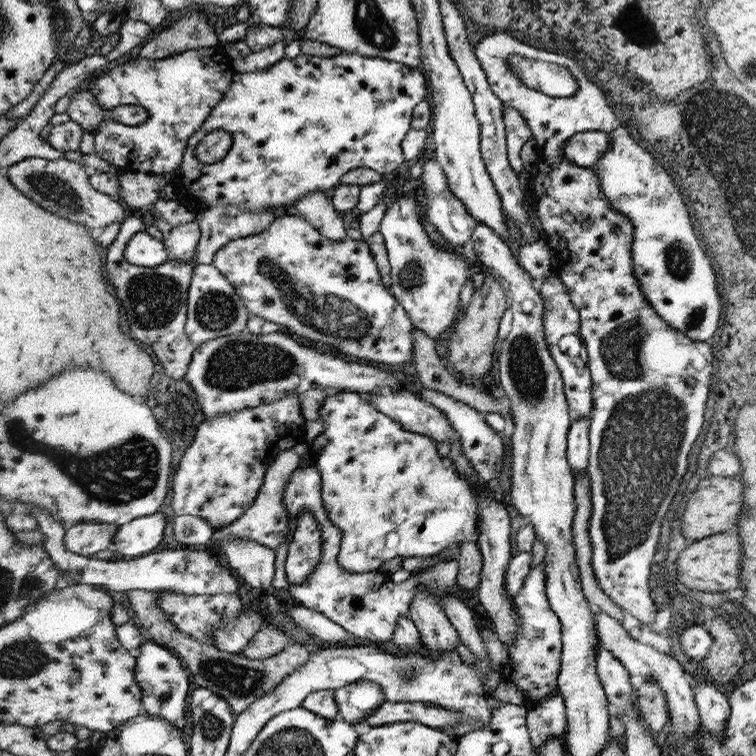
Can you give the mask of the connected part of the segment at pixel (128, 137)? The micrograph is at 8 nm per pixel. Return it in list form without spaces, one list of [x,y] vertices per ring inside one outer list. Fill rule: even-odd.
[[[222,46],[212,48],[189,50],[162,60],[142,58],[139,56],[118,65],[109,73],[97,78],[91,83],[89,90],[98,97],[99,103],[104,108],[115,109],[124,105],[143,106],[150,111],[150,118],[141,125],[130,126],[126,123],[116,123],[112,118],[107,118],[96,135],[96,152],[119,166],[126,173],[172,173],[183,166],[189,142],[213,116],[214,109],[226,98],[230,85],[233,84],[232,59],[226,55]]]

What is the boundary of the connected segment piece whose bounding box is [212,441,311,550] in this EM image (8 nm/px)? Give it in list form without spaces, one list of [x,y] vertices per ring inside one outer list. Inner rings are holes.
[[[300,442],[296,446],[286,450],[284,453],[278,454],[270,465],[269,472],[266,473],[264,485],[261,486],[261,492],[258,494],[253,505],[238,518],[237,521],[231,523],[222,529],[216,529],[212,542],[218,546],[222,546],[223,542],[230,536],[250,539],[251,541],[262,543],[271,549],[278,548],[281,544],[287,542],[289,533],[289,514],[283,503],[283,496],[286,485],[290,479],[290,475],[298,468],[301,456],[309,452],[311,442]]]

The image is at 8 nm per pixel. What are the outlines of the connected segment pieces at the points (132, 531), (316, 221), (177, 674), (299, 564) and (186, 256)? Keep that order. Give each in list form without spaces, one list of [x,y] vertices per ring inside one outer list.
[[[161,512],[137,518],[119,528],[114,547],[127,558],[148,556],[162,549],[168,528],[168,518]]]
[[[312,191],[299,196],[293,204],[294,212],[304,217],[314,228],[333,241],[347,238],[344,221],[340,211],[333,207],[329,193],[325,191]]]
[[[149,641],[138,652],[139,663],[137,668],[137,679],[145,692],[144,711],[153,715],[162,715],[162,718],[173,722],[182,731],[188,724],[188,698],[192,692],[192,680],[188,676],[188,668],[183,659],[170,652],[168,647]]]
[[[302,511],[288,545],[285,571],[289,584],[302,584],[321,563],[321,530],[313,514]]]
[[[198,217],[194,222],[175,227],[167,236],[165,241],[169,246],[171,260],[188,261],[196,265],[195,256],[202,237],[201,220]]]

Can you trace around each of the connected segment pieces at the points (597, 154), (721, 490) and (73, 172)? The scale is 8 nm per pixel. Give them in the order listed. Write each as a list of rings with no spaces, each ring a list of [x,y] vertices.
[[[584,131],[571,136],[563,144],[563,153],[571,163],[588,168],[602,158],[608,150],[607,146],[609,146],[609,132]]]
[[[708,476],[698,485],[692,493],[682,516],[682,534],[688,540],[706,538],[724,530],[730,530],[738,524],[738,516],[742,514],[742,494],[744,484],[736,478],[720,478],[720,476]]]
[[[27,158],[18,164],[14,164],[7,170],[14,184],[22,190],[24,194],[30,195],[38,204],[50,210],[50,213],[60,214],[68,217],[74,222],[81,222],[91,229],[100,228],[100,226],[110,226],[117,222],[126,222],[131,211],[122,202],[116,201],[112,196],[108,196],[100,190],[96,190],[90,182],[91,169],[82,163],[70,161],[67,159],[48,160],[47,158]]]

